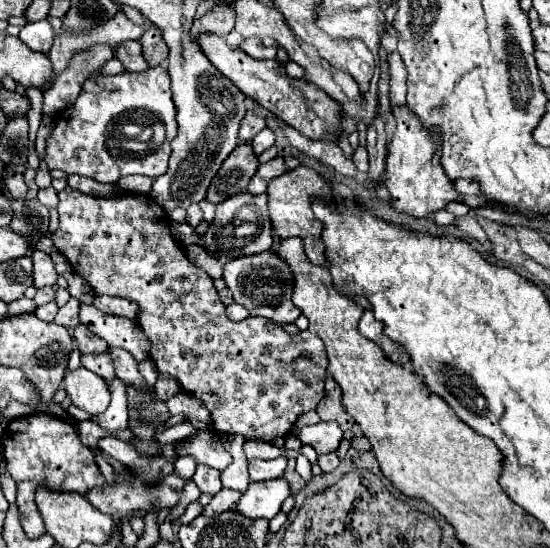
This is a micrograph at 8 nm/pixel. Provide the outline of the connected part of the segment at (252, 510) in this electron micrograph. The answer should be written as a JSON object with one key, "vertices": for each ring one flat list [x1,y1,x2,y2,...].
{"vertices":[[285,478,267,480,267,482,251,482,249,488,241,494,233,510,251,520,257,520,257,518,271,520,279,512,281,502,289,494,291,490]]}

